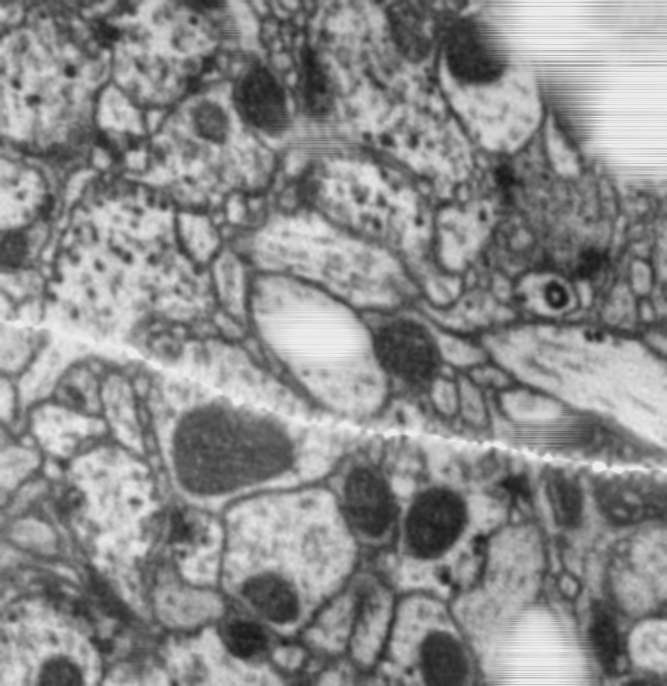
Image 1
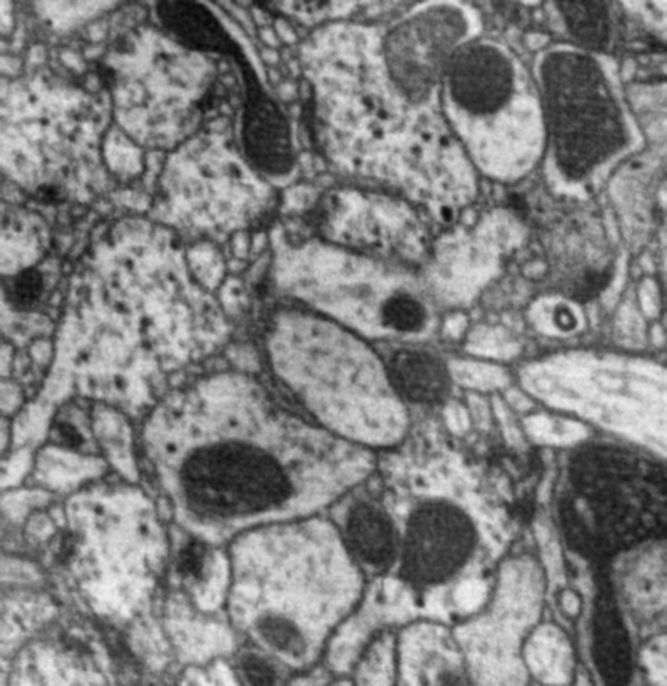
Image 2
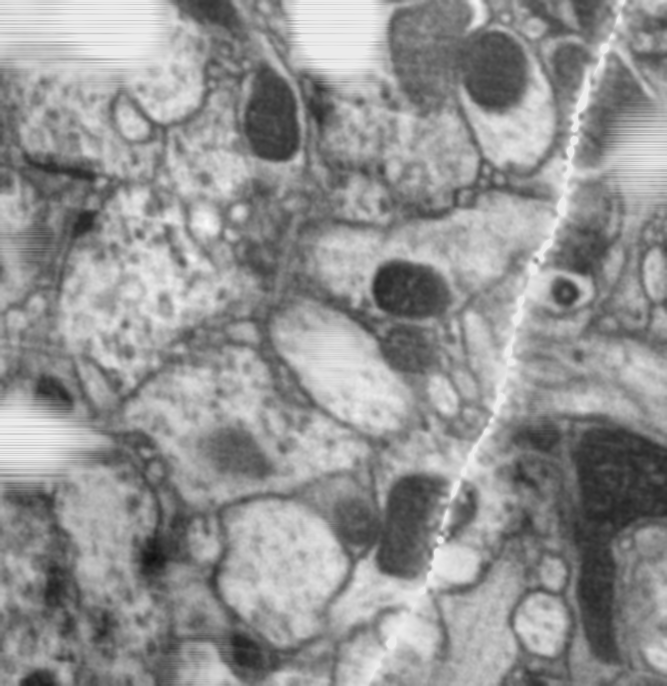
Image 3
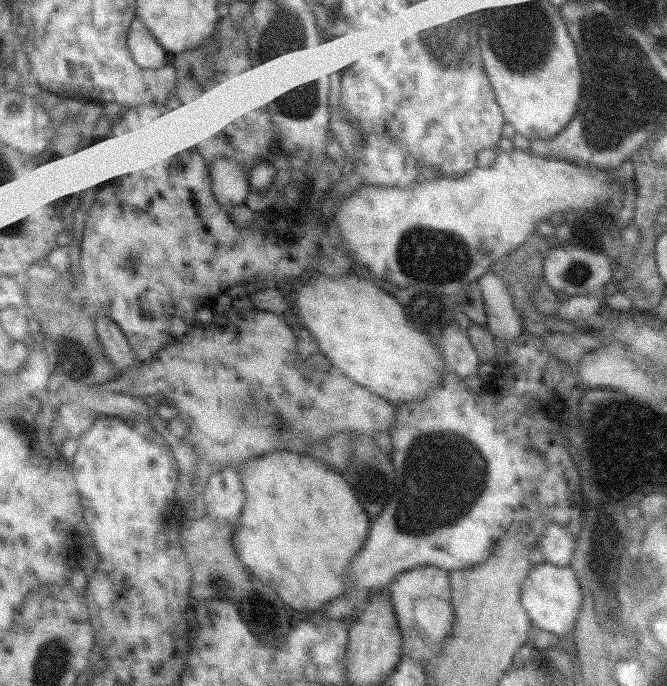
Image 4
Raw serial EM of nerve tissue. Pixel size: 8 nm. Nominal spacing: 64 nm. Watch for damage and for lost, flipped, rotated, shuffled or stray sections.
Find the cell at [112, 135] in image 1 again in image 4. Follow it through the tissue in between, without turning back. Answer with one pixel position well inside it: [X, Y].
[148, 54]

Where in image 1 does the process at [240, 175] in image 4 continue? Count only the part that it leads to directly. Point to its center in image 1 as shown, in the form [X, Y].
[201, 237]

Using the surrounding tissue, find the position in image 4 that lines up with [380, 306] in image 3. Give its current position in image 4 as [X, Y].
[402, 274]

